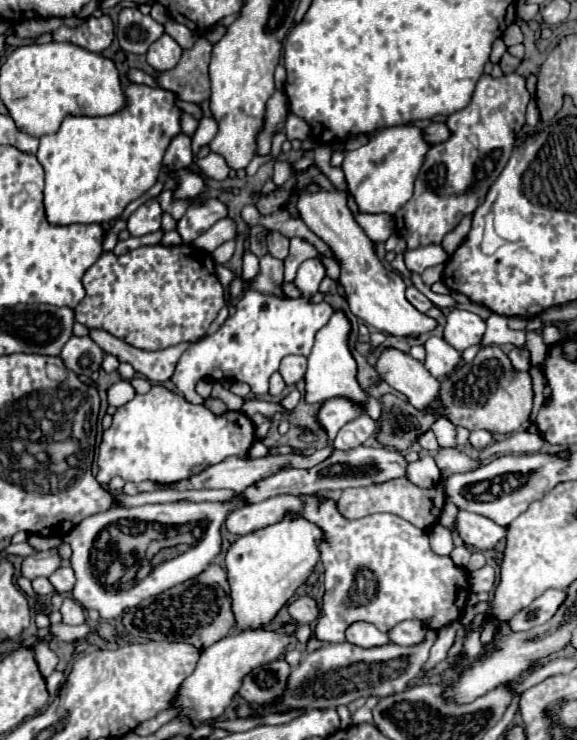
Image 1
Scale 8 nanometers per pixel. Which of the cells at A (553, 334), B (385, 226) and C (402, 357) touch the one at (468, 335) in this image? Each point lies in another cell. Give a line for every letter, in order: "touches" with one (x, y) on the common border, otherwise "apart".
A: apart
B: apart
C: apart

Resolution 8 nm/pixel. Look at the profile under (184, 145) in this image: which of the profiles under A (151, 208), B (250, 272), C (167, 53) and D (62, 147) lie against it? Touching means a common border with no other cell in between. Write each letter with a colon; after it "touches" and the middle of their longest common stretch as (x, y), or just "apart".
A: apart
B: apart
C: apart
D: touches (166, 148)

